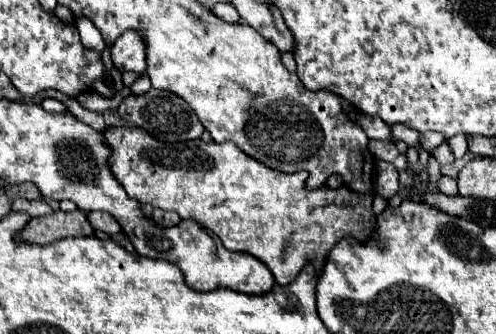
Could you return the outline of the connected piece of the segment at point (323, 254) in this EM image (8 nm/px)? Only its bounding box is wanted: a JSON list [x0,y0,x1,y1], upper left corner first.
[105,128,375,286]

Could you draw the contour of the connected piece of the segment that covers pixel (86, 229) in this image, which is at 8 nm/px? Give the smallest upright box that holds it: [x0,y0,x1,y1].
[15,210,93,244]

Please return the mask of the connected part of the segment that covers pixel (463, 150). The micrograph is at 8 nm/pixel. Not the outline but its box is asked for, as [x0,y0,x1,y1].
[447,134,467,158]

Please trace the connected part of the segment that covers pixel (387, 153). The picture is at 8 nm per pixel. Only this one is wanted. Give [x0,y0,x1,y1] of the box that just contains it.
[369,140,409,170]

